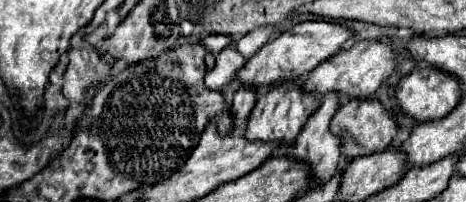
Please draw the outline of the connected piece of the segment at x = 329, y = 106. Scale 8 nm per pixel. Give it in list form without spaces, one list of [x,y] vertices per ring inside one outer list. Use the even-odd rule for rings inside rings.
[[[325,94],[321,108],[309,116],[295,142],[295,158],[309,162],[315,184],[323,184],[337,172],[341,158],[341,138],[331,132],[329,122],[339,104],[339,94]]]

